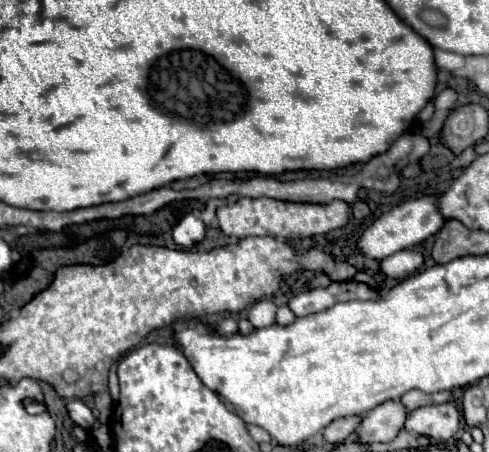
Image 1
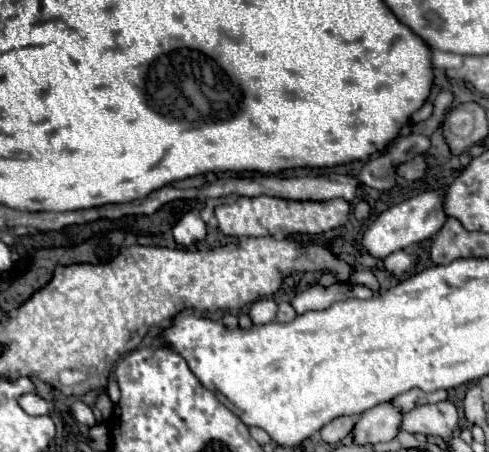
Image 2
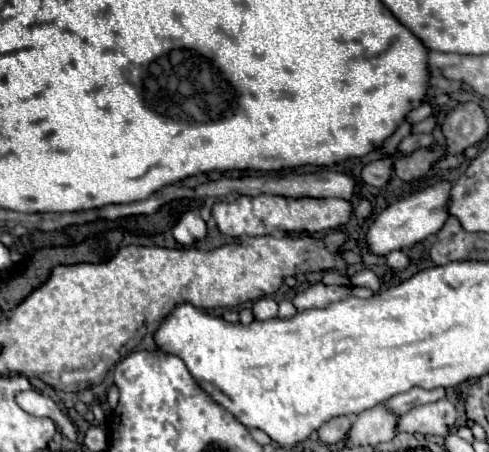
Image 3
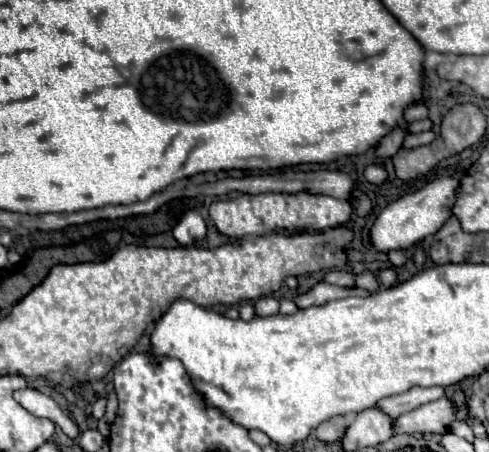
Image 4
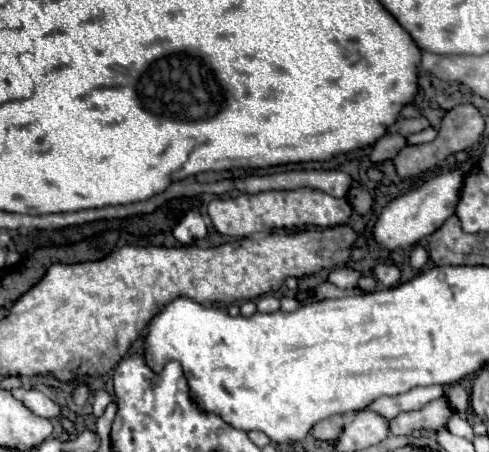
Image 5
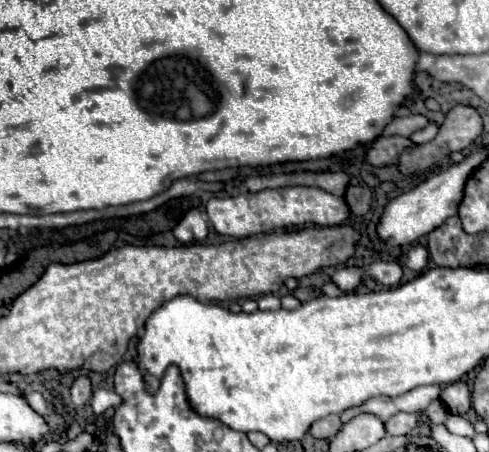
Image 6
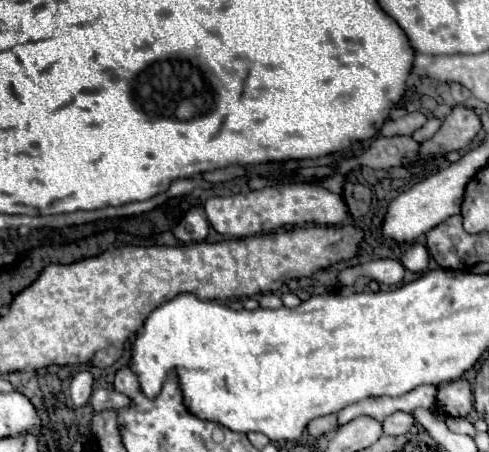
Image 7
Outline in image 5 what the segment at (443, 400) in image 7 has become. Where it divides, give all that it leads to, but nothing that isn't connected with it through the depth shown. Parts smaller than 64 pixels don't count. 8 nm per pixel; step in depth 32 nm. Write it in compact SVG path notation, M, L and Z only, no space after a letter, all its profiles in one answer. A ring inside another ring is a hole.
M460 384L450 386L450 390L446 392L446 398L448 398L450 406L452 406L456 412L466 412L466 410L468 410L468 392L466 392Z

